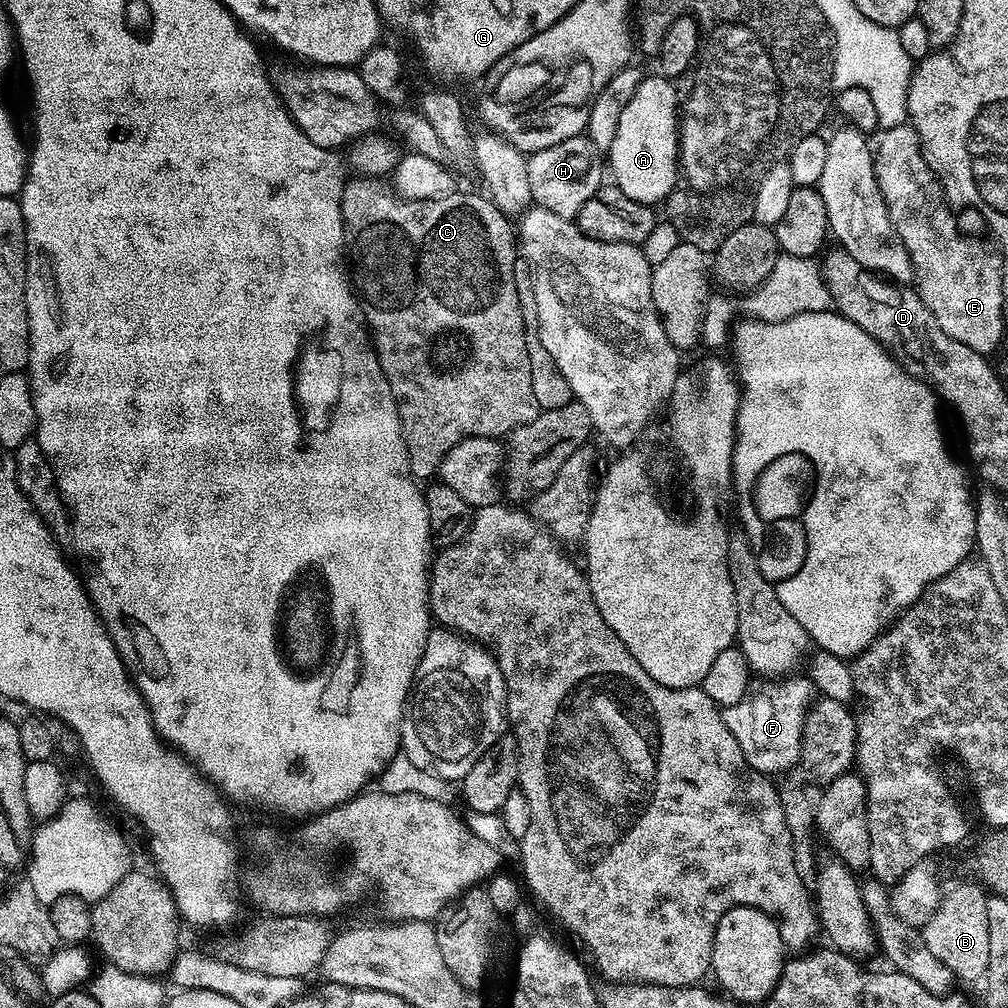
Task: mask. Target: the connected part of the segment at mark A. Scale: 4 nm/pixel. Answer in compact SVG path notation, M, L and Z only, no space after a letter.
M645 75L622 110L614 142L606 152L611 179L634 202L659 205L659 200L673 195L676 180L678 184L678 100L676 104L676 88L672 84L675 83L667 76Z

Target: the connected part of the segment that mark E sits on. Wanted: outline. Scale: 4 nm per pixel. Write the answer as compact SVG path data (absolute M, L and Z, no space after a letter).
M905 122L893 128L885 128L879 136L880 141L877 144L875 141L874 144L878 186L888 207L890 222L894 222L894 230L898 230L912 259L916 292L926 302L934 318L938 318L938 326L942 326L942 330L946 330L946 334L950 334L954 342L962 342L962 346L970 346L970 350L992 354L1004 336L1006 293L1002 290L1002 278L1006 274L1006 268L1000 261L1001 253L995 247L987 248L982 241L960 232L960 224L952 213L953 205L944 197L944 189L930 170L924 152L920 148L920 135L916 133L911 123Z

